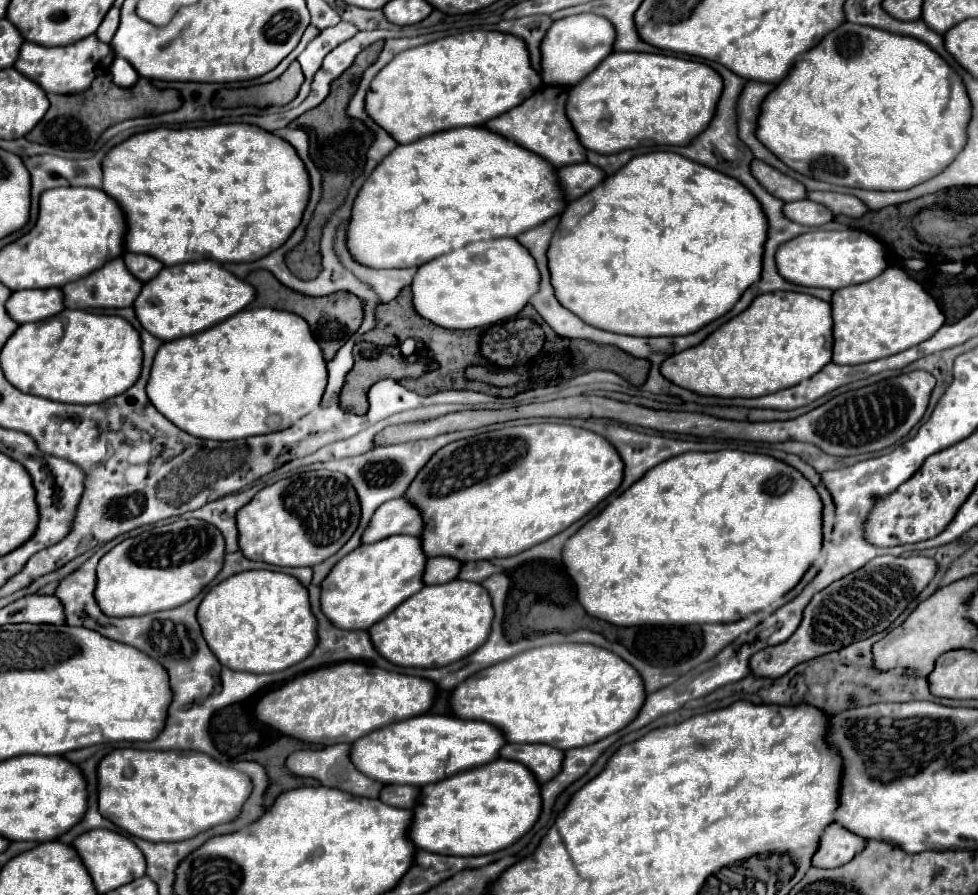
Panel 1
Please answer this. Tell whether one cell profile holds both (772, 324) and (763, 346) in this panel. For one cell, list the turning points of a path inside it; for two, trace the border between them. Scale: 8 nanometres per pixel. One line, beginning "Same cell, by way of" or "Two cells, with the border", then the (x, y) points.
Same cell, by way of (761, 333)

